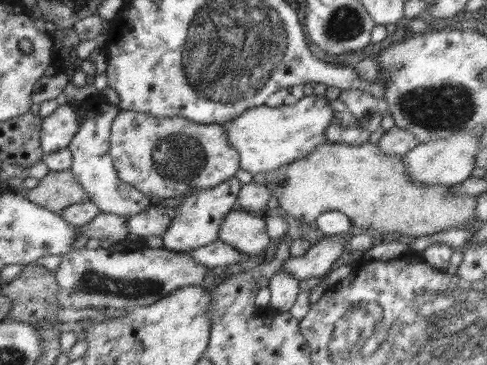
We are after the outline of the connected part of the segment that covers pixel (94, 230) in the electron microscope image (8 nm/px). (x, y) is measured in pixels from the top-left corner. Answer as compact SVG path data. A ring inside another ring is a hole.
M100 212L90 223L75 226L76 235L86 235L90 239L108 239L113 243L127 237L127 218L121 215Z

